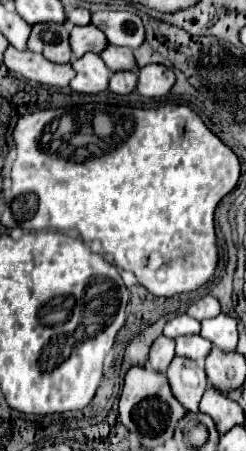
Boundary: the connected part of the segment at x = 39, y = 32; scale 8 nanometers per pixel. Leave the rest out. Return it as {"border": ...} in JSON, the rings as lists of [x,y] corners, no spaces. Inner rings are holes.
{"border":[[[43,22],[31,26],[31,36],[27,40],[27,48],[31,52],[43,54],[51,62],[69,62],[71,48],[69,48],[69,28],[57,22]]]}

